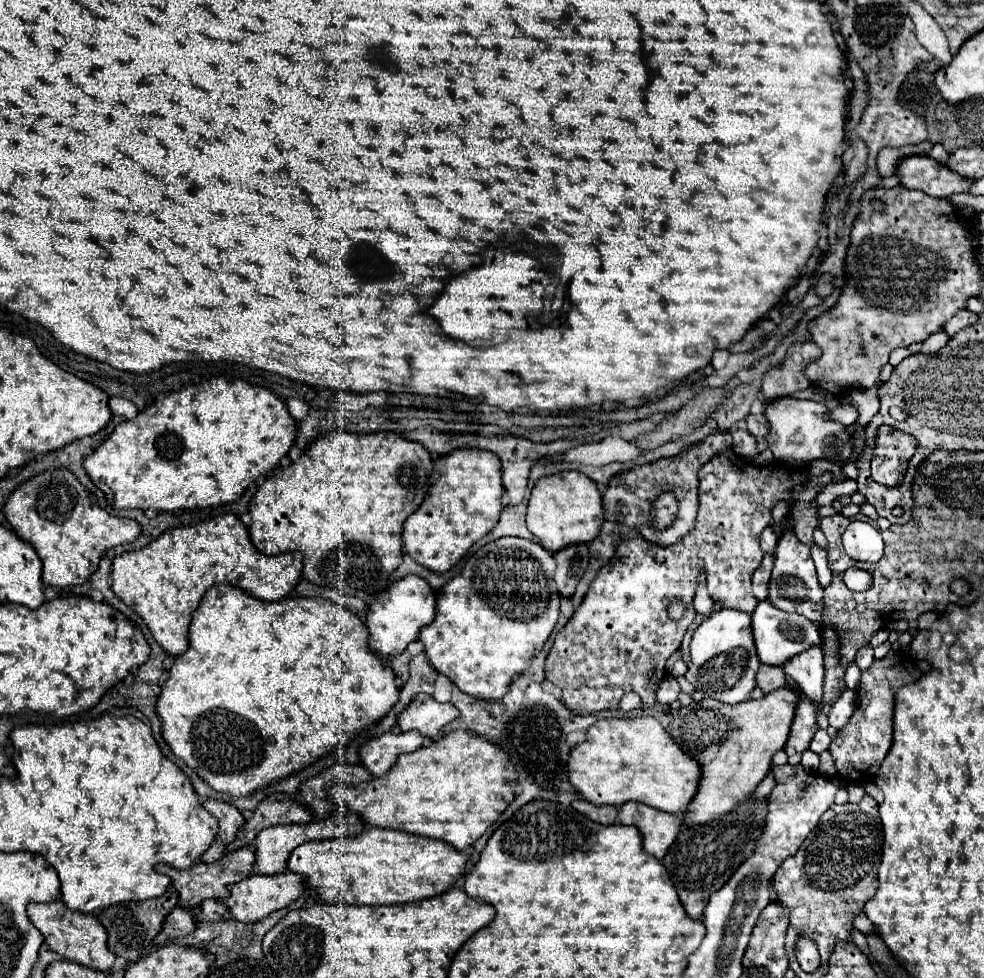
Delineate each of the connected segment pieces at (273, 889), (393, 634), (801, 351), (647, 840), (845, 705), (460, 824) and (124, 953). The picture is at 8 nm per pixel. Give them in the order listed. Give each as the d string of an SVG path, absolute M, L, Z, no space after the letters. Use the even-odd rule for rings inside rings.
M278 873L278 875L250 875L248 879L234 883L230 887L230 897L224 901L228 907L228 917L240 923L254 923L260 921L264 917L268 917L272 911L288 907L294 899L300 897L300 893L304 891L304 879L300 879L300 875L296 873Z
M406 575L394 581L386 591L382 591L374 599L374 605L368 607L366 625L370 629L370 639L368 639L370 649L382 657L400 655L410 641L418 639L420 629L432 623L434 613L436 613L436 595L422 577Z
M812 341L792 343L786 351L786 357L782 363L770 367L764 373L762 379L762 393L766 399L778 399L792 395L794 391L806 389L810 381L804 377L804 367L808 361L816 359L820 355L820 349ZM806 379L806 383L804 383Z
M628 801L618 809L618 823L634 825L640 831L644 851L648 851L656 859L662 859L668 847L674 843L682 827L680 821L680 815L658 811L636 801Z
M846 689L846 691L840 695L840 699L832 705L830 713L828 713L830 725L832 725L834 729L844 727L846 721L852 717L854 709L856 709L856 693L850 691L850 689Z
M452 731L412 755L400 755L388 775L360 785L330 785L328 797L360 815L364 825L446 841L464 851L514 799L516 771L508 755L470 731Z
M168 887L166 895L162 895L162 897L146 899L146 901L128 901L128 903L112 905L112 907L106 907L106 909L98 911L96 917L100 919L100 923L108 931L108 947L110 947L110 951L114 955L124 957L126 961L140 959L142 957L142 951L158 935L158 931L162 929L164 917L176 907L176 903L178 903L178 893L172 887Z

